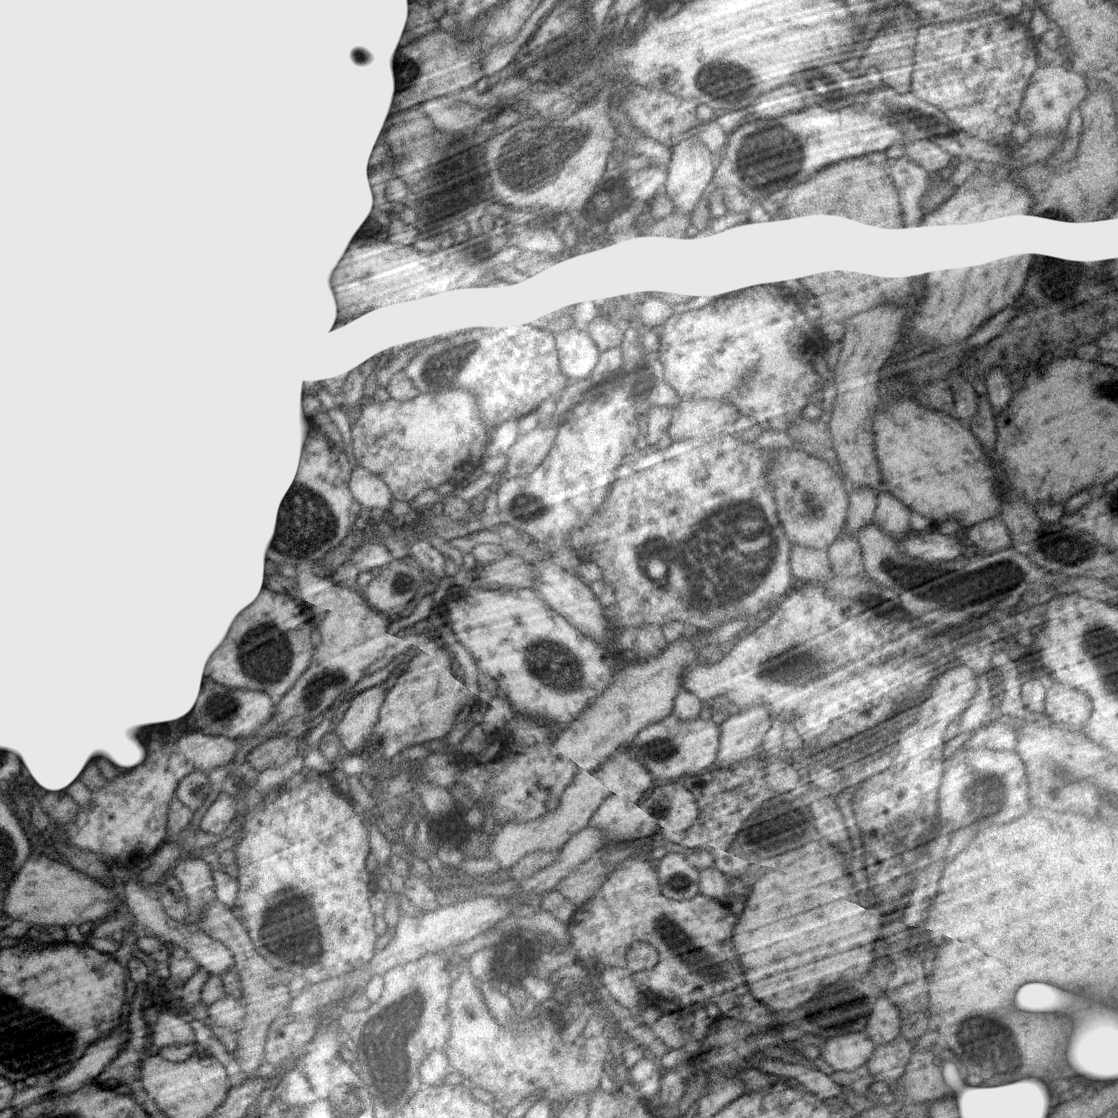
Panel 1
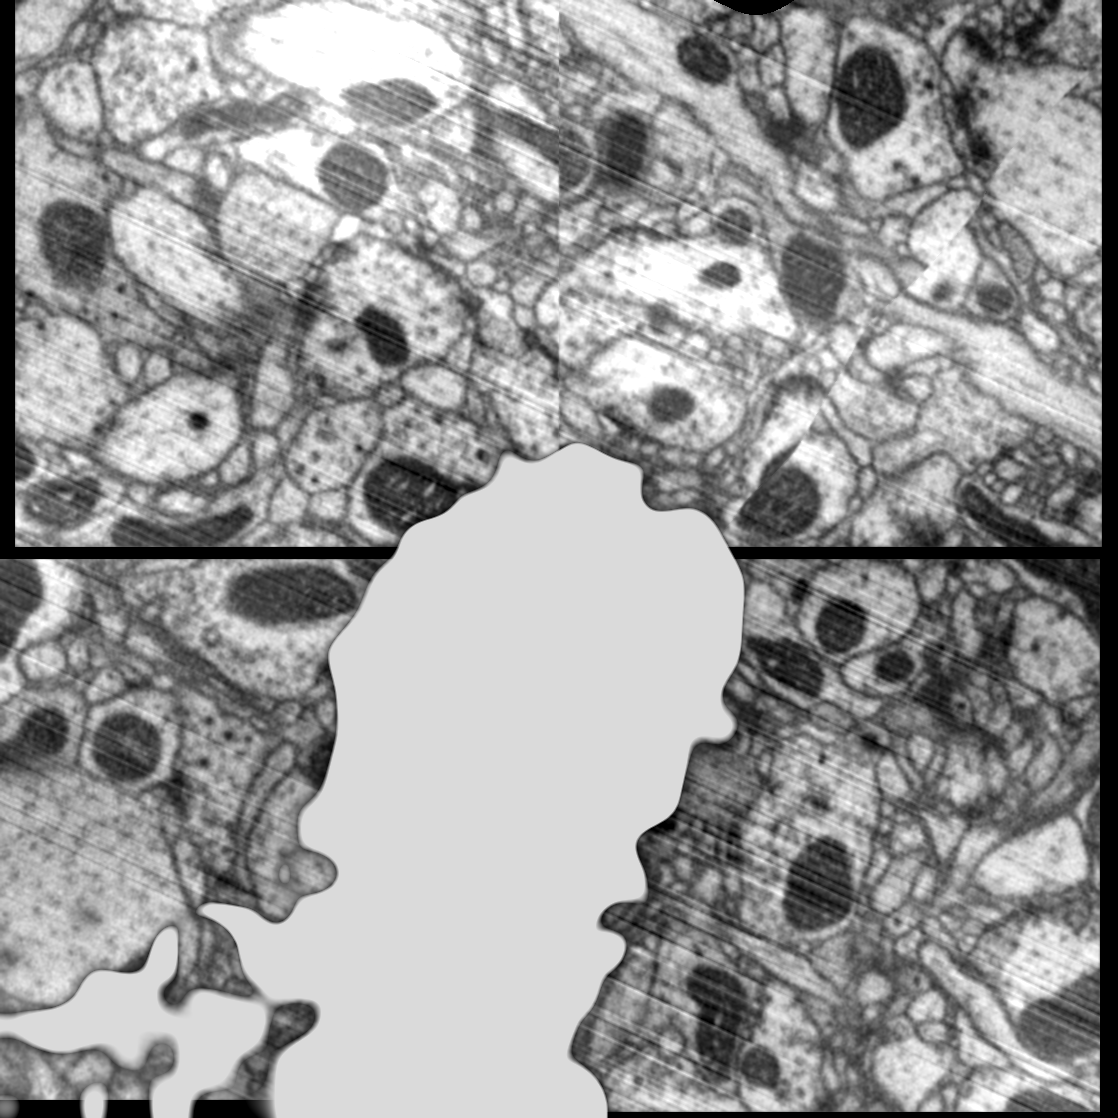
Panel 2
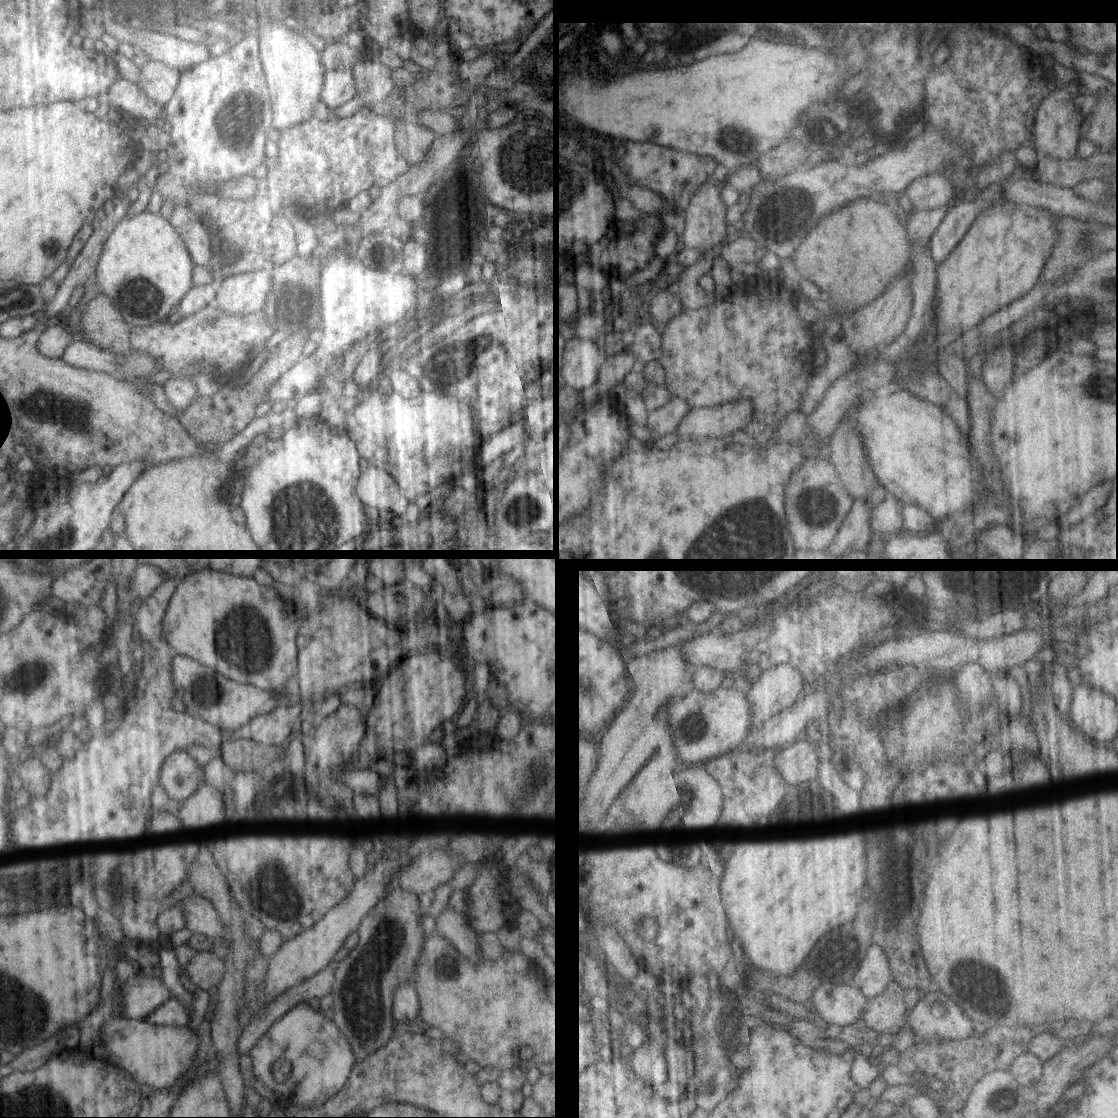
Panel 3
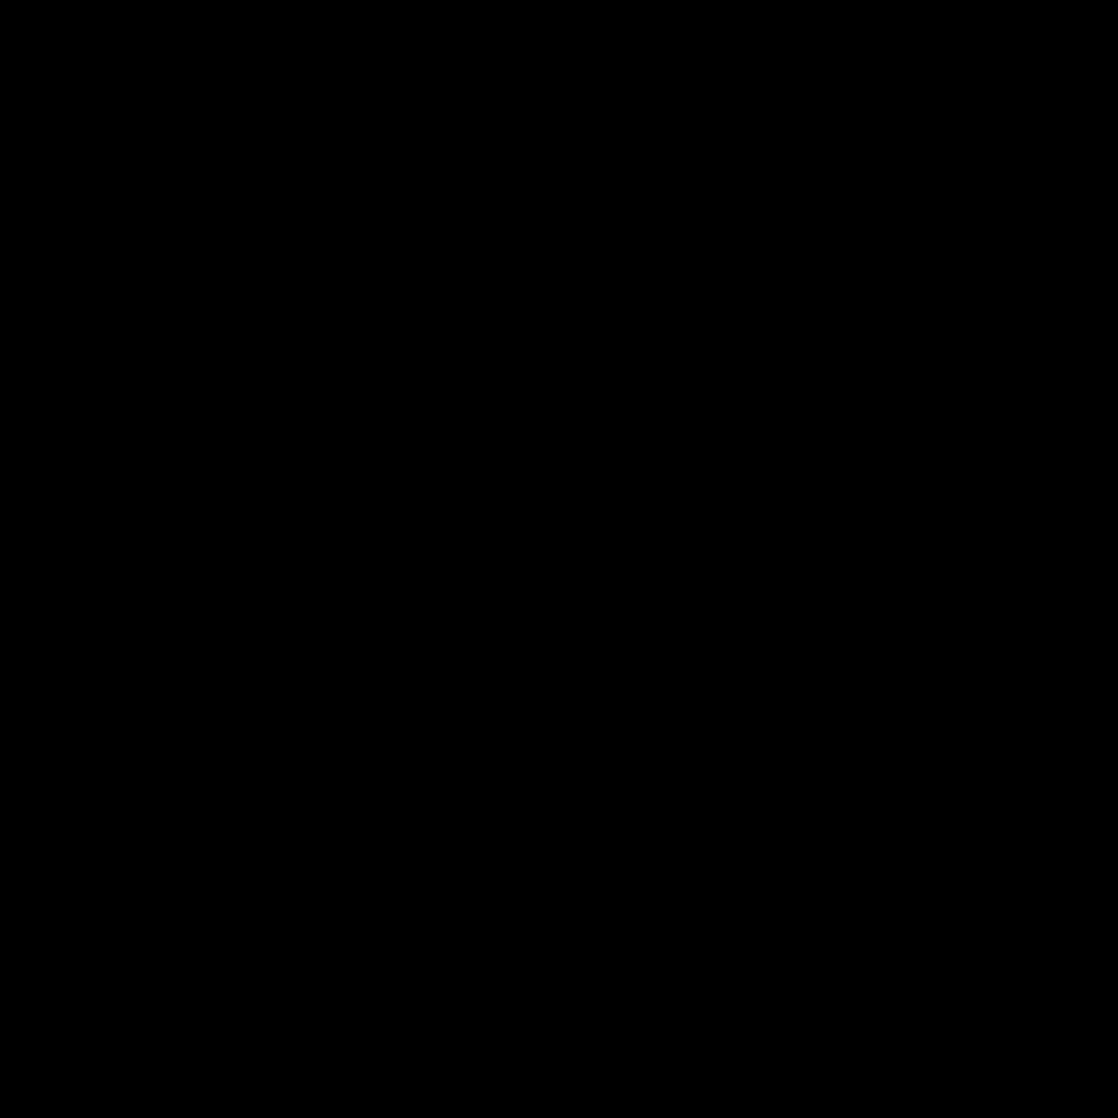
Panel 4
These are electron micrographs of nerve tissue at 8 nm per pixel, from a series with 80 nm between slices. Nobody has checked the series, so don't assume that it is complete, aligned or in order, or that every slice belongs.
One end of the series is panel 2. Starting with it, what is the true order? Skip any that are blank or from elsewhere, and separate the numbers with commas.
2, 1, 3

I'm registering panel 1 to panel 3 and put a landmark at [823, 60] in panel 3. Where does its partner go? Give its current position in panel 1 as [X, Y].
[810, 8]

